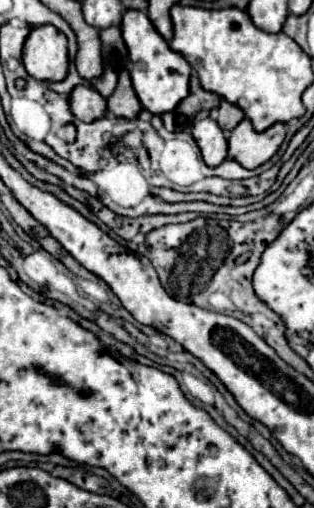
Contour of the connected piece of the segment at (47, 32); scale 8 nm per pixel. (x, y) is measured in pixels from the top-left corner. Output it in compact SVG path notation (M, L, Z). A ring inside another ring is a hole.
M53 25L35 27L23 47L27 73L41 81L63 81L67 77L67 37Z

